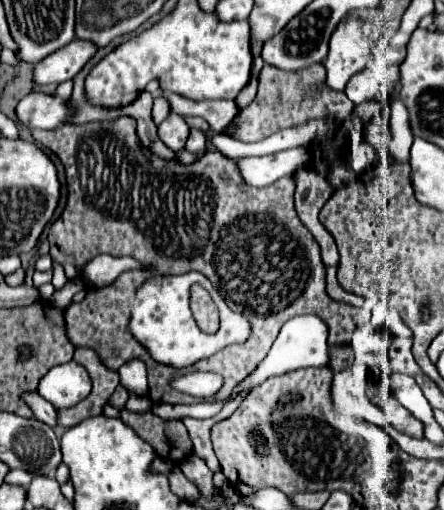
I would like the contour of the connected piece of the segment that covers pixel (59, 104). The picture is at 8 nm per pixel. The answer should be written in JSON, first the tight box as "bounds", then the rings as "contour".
{"bounds":[16,93,70,129],"contour":[[[30,93],[16,105],[16,117],[20,123],[32,129],[56,129],[62,127],[70,109],[66,101],[58,101],[46,93]]]}

